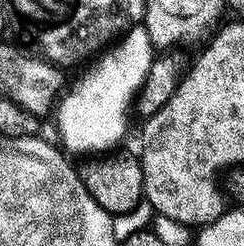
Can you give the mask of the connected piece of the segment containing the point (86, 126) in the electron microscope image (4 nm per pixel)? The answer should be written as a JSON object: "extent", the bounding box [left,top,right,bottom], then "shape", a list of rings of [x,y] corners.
{"extent":[53,25,157,157],"shape":[[[136,25],[114,40],[90,64],[92,67],[60,94],[53,116],[55,127],[59,130],[58,142],[64,152],[72,156],[91,157],[118,148],[115,146],[127,135],[127,118],[132,118],[135,97],[147,80],[149,65],[156,54],[157,49],[149,41],[147,30]]]}

